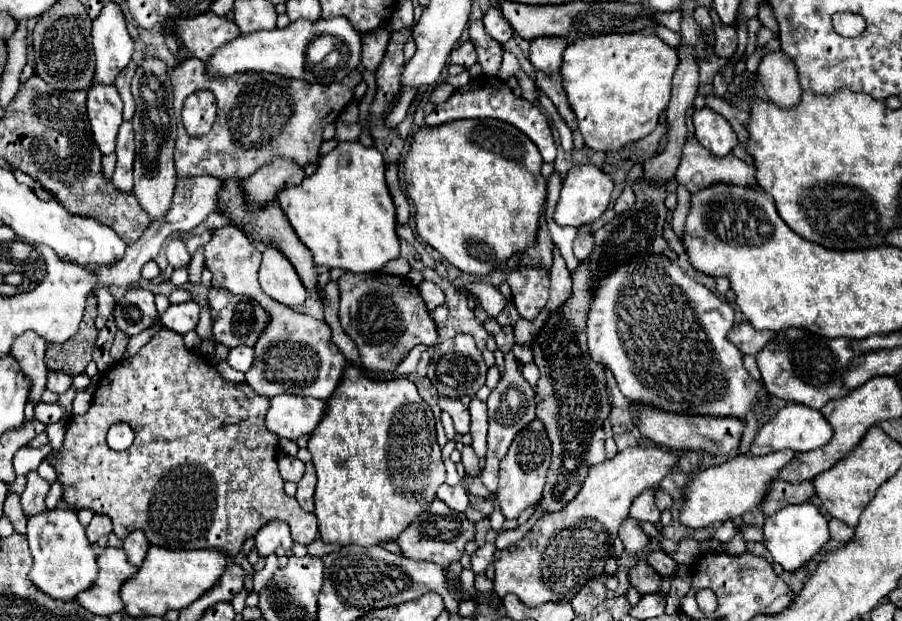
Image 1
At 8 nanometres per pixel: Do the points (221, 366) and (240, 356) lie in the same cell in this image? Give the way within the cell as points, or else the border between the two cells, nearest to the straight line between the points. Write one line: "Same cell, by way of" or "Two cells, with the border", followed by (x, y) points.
Two cells, with the border (227, 360), (229, 362), (229, 365), (231, 365), (231, 367), (233, 367), (234, 370), (243, 372), (244, 374)

